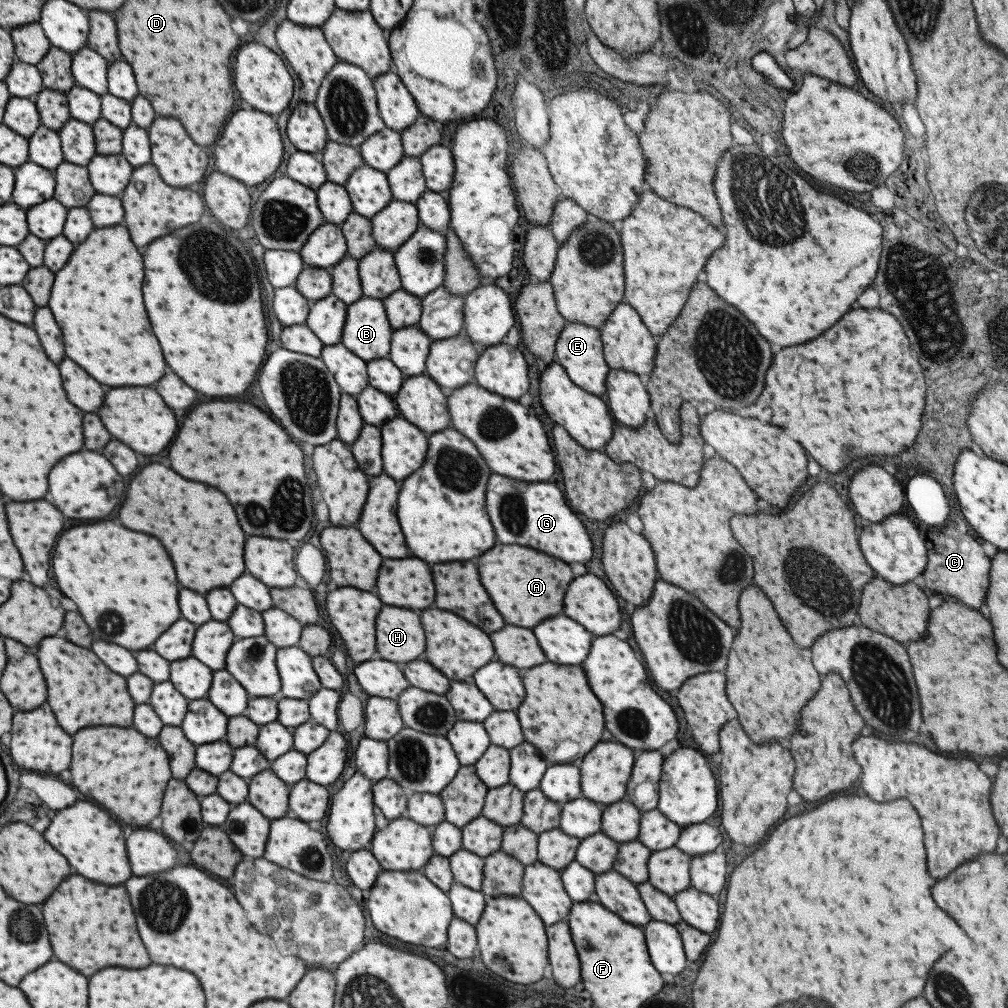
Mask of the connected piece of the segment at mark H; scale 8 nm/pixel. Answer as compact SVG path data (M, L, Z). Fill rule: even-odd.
M383 606L375 618L377 652L389 662L409 662L425 648L419 616L405 608Z

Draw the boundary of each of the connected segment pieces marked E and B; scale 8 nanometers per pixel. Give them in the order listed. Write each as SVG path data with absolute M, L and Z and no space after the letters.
M566 321L563 329L557 335L553 354L573 384L595 396L604 398L605 375L607 375L609 368L603 360L598 329L589 325Z
M362 297L346 306L346 322L343 325L340 343L353 352L357 358L375 360L388 356L392 328L389 326L385 310L381 301Z

